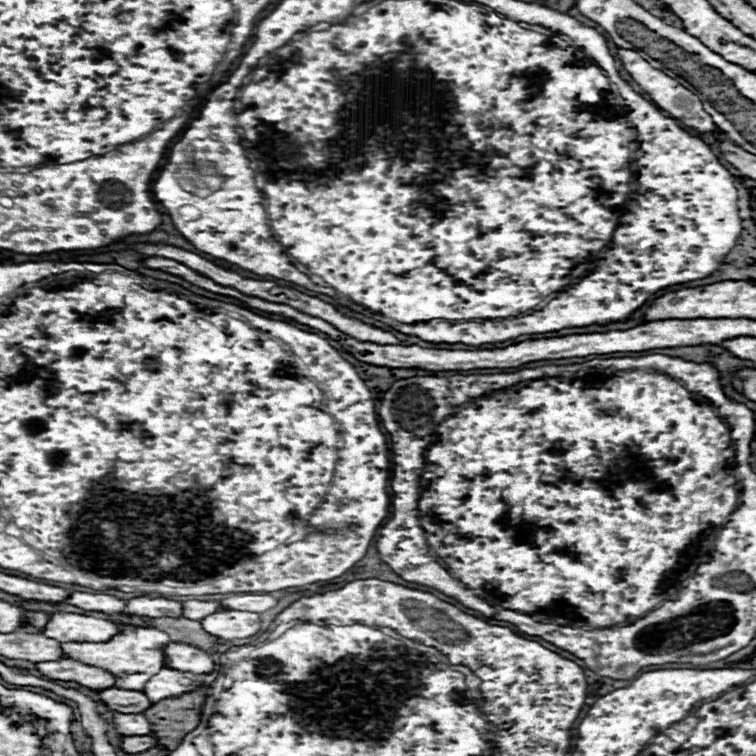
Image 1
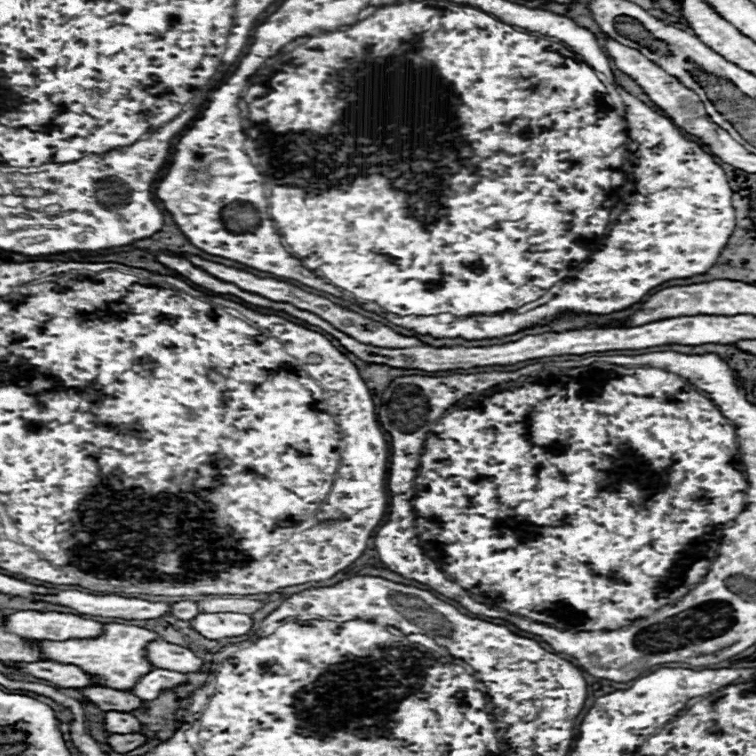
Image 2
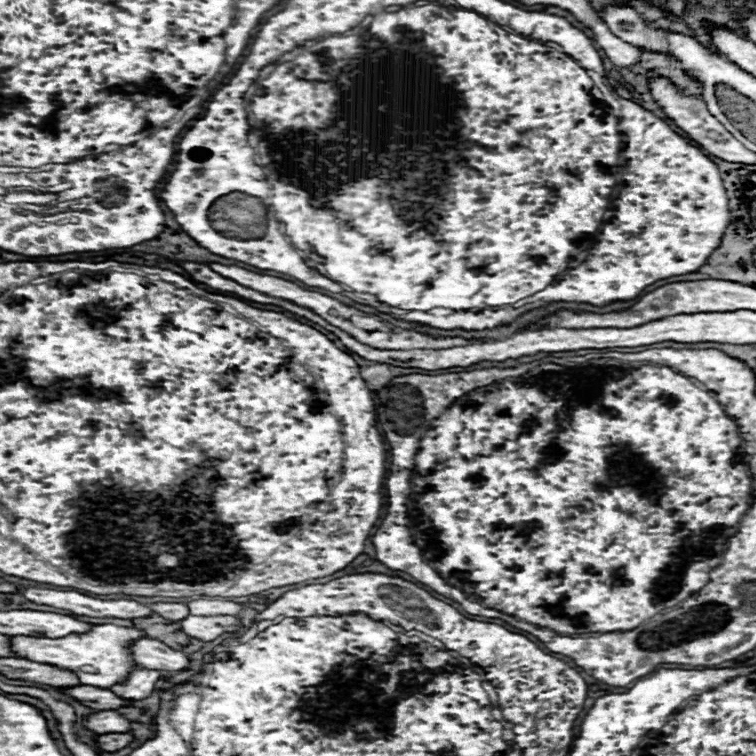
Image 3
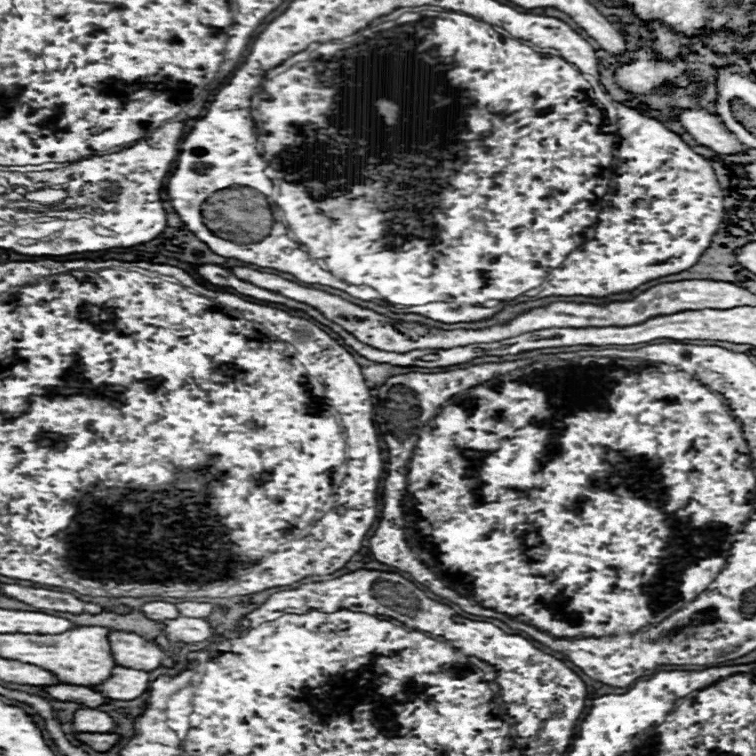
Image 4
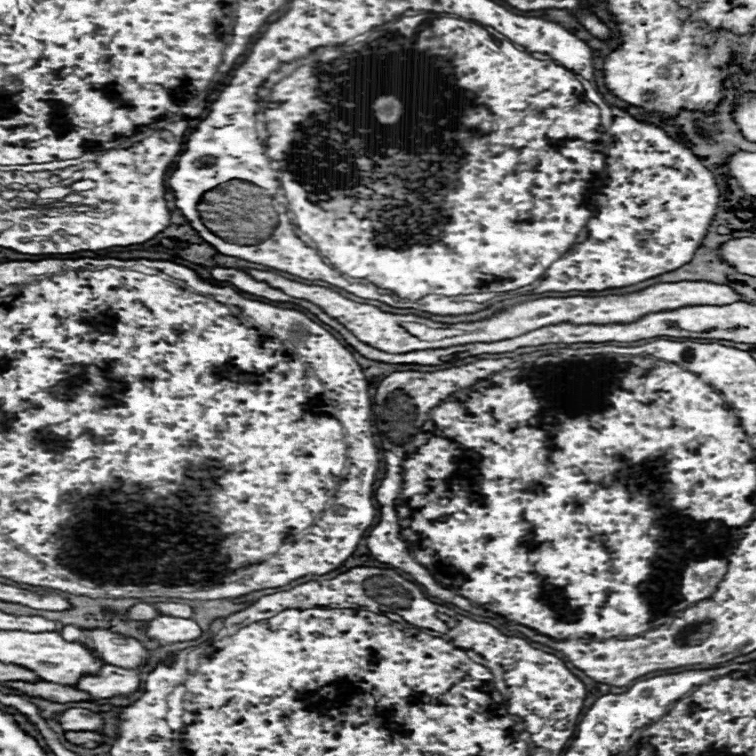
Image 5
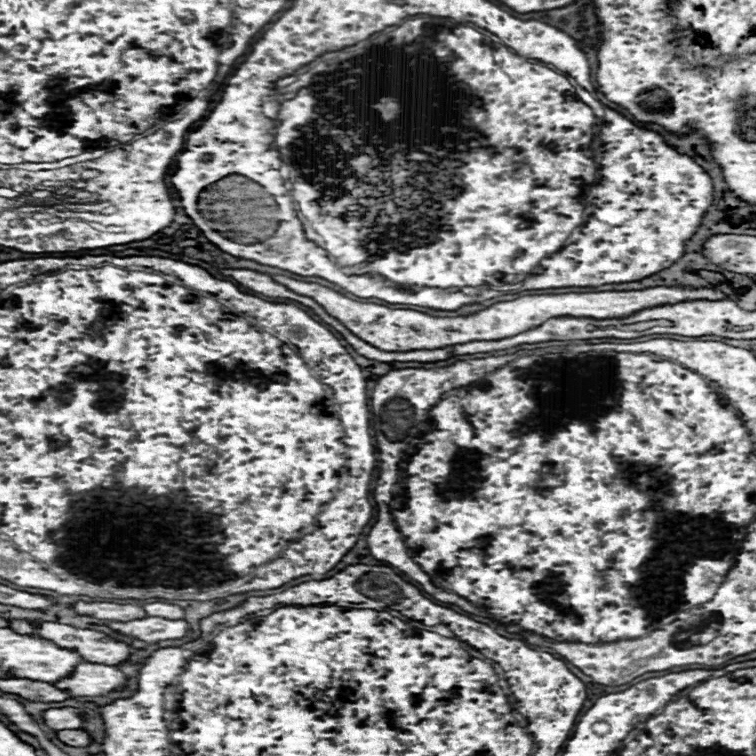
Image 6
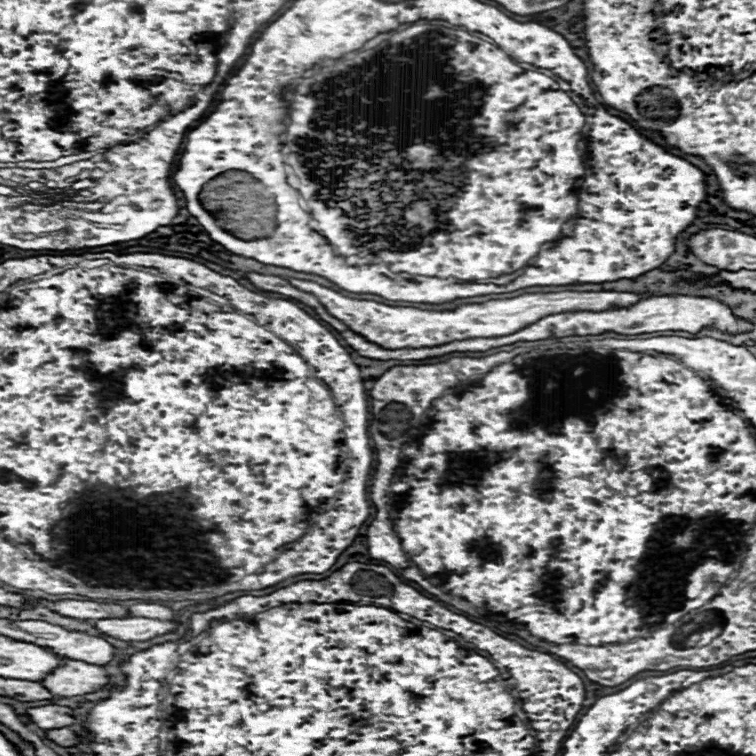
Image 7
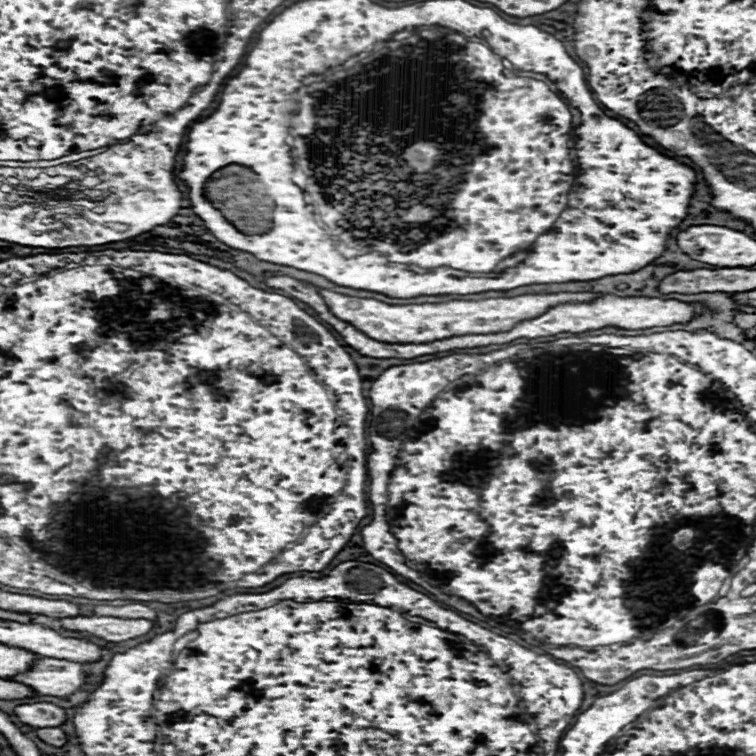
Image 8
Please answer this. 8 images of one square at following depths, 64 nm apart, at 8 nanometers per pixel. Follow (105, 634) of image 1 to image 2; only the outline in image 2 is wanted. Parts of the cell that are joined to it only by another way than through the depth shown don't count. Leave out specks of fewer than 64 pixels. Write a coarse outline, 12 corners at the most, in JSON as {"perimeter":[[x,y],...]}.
{"perimeter":[[20,610],[6,632],[36,640],[102,636],[102,622],[78,614]]}

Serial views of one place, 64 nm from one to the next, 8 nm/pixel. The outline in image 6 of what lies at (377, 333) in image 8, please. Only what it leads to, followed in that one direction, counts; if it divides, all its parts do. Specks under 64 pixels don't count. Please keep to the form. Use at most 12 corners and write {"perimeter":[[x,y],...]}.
{"perimeter":[[288,276],[354,336],[386,352],[510,338],[554,316],[632,316],[722,290],[654,286],[544,294],[478,314],[434,318],[390,310]]}

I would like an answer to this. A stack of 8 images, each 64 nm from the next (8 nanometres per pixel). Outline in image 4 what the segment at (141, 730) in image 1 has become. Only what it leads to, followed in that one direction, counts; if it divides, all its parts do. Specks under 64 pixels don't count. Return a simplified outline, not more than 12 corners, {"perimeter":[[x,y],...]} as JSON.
{"perimeter":[[76,712],[78,732],[112,732],[116,722],[106,712]]}

